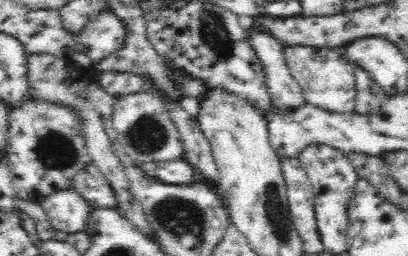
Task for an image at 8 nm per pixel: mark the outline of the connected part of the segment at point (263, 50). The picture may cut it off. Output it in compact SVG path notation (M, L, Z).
M254 25L247 30L247 34L248 43L264 68L272 106L276 109L295 109L305 105L302 89L286 64L281 41L262 29L254 29Z

